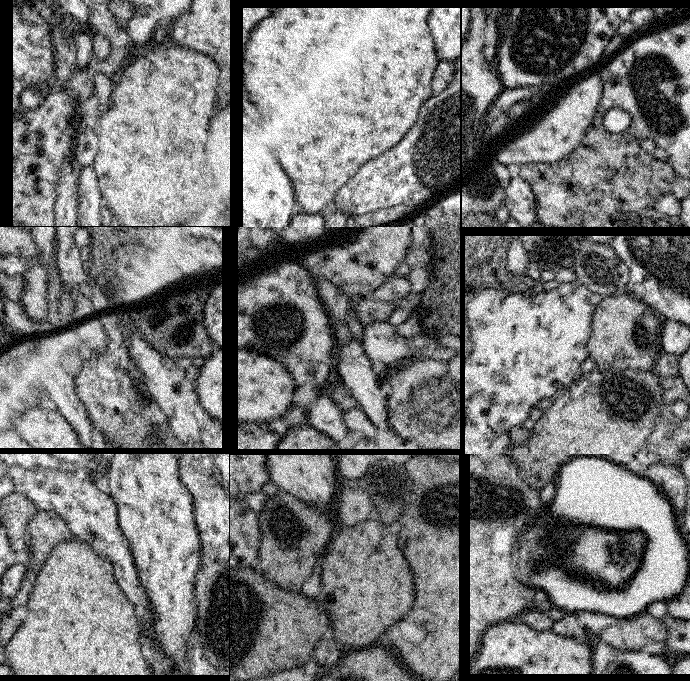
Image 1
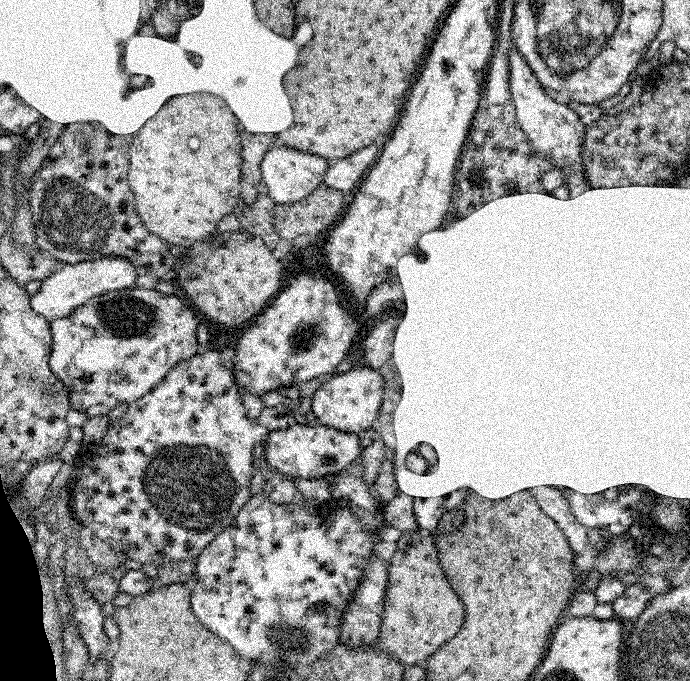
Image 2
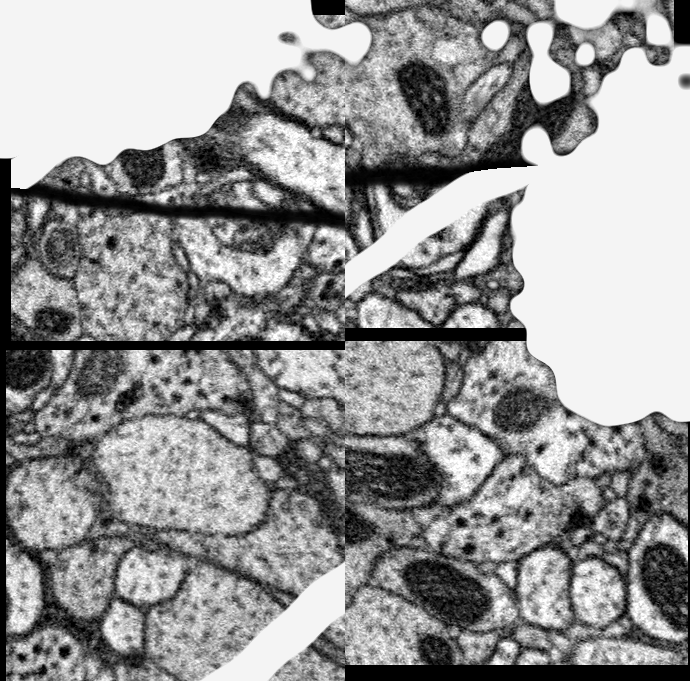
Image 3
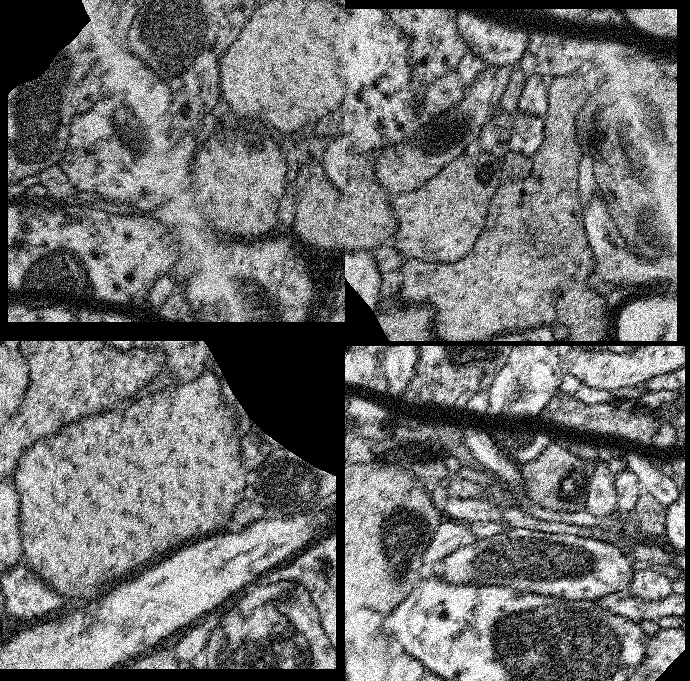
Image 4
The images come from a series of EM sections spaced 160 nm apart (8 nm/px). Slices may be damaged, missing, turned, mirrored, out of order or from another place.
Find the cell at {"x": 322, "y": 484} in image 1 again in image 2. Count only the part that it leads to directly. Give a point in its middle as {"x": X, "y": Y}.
{"x": 302, "y": 451}

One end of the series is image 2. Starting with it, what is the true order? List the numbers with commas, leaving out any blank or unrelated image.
2, 4, 3, 1

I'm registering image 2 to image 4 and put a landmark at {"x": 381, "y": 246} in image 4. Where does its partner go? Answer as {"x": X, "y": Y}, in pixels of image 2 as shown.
{"x": 405, "y": 665}

